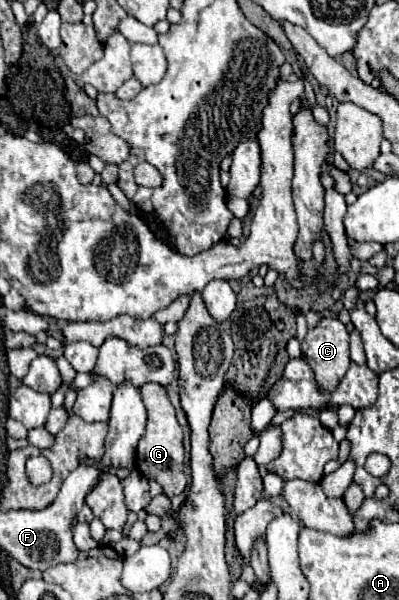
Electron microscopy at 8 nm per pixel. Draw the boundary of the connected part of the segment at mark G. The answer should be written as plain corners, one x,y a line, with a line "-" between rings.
146,384
140,388
142,392
142,400
146,404
148,410
148,422
146,422
146,432
138,442
136,448
136,468
146,476
156,480
162,490
164,496
168,496
170,500
178,494
182,494
186,490
186,474
184,474
184,448
182,448
182,428
176,420
174,414
174,406
168,400
166,388
160,384

